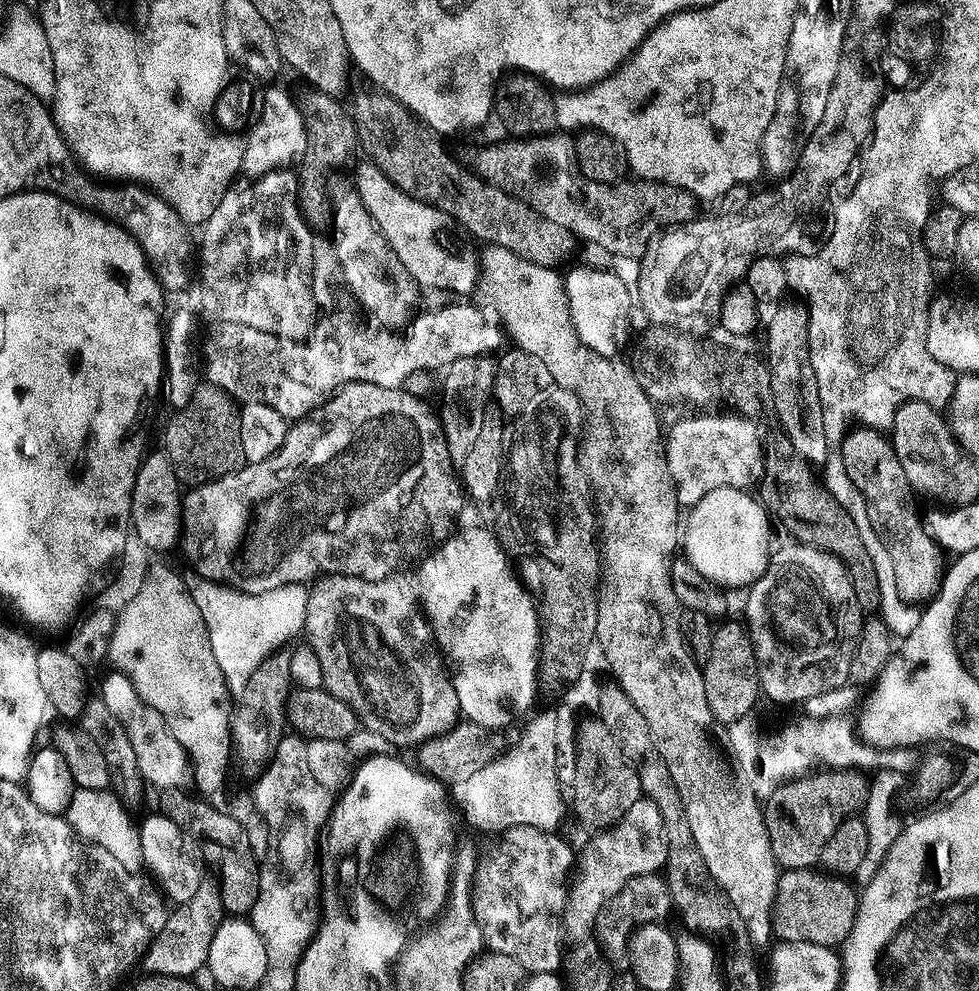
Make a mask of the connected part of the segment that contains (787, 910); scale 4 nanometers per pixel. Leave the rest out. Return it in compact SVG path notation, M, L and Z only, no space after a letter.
M790 868L780 872L776 897L772 903L772 934L777 941L810 942L836 950L854 926L860 905L858 888L851 879L810 868Z

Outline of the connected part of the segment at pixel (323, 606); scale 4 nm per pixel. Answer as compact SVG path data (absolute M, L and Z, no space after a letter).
M404 574L381 580L323 576L311 585L303 631L308 634L306 644L313 648L322 666L323 687L346 702L359 717L359 723L374 735L392 744L418 746L456 724L460 703L445 661L432 639L432 628L420 607L417 589L409 577L408 580Z

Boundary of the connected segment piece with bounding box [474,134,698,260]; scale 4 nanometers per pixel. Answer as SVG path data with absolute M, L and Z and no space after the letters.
M553 134L529 142L492 144L476 156L474 171L488 183L526 202L542 218L550 218L577 241L597 244L610 254L639 260L654 241L669 228L697 219L695 196L656 180L625 178L618 184L594 182L582 174L576 161L573 137Z

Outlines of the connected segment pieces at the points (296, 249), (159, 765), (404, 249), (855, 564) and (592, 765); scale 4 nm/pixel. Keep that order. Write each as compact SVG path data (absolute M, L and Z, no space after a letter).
M275 168L272 172L263 172L262 175L249 179L248 184L233 186L226 190L222 202L218 202L218 210L210 214L210 218L202 225L198 232L198 284L200 280L200 304L213 316L213 321L225 324L234 322L238 326L252 326L266 334L281 336L287 340L304 340L311 337L318 319L314 290L312 289L312 260L311 244L314 232L308 229L309 221L306 219L298 199L300 181L295 171L286 168Z
M109 671L109 676L100 684L98 699L104 703L106 710L114 716L126 730L126 738L130 738L130 746L134 746L134 754L138 757L138 770L145 781L157 784L160 790L176 790L180 784L190 776L190 762L184 753L184 747L174 739L171 732L164 725L164 719L158 712L146 706L134 690L130 678L126 678L123 672Z
M369 162L357 166L354 183L369 217L421 289L457 292L460 298L467 297L464 296L467 292L477 291L482 260L477 245L461 235L456 221L442 214L442 210L408 197L383 176L378 166Z
M773 430L769 436L765 435L762 451L764 470L758 481L758 499L769 517L777 525L780 523L792 535L789 537L795 543L809 544L836 556L848 572L861 609L868 614L875 613L880 607L878 582L866 554L866 546L862 546L857 521L848 517L848 508L824 493L823 486L816 481L816 476L812 473L815 472L813 467L801 458L794 446L790 446L790 438L786 438L784 432Z
M603 719L579 721L576 730L576 760L577 770L575 771L575 781L570 787L570 812L576 815L576 820L584 828L589 828L589 833L595 834L604 831L605 828L613 828L621 818L634 806L634 802L642 799L638 774L634 774L632 767L622 758L622 750L618 750L618 742L614 742L614 734L604 724Z

